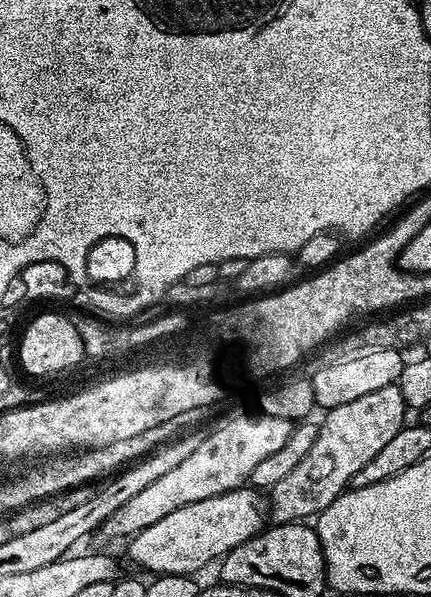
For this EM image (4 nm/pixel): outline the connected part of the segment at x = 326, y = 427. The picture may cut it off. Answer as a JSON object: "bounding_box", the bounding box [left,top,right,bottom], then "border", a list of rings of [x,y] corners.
{"bounding_box":[270,384,406,523],"border":[[[399,384],[387,385],[382,387],[382,391],[373,391],[370,395],[362,395],[362,399],[354,399],[350,403],[342,403],[342,407],[327,410],[323,414],[324,421],[319,422],[320,433],[314,439],[314,447],[310,447],[302,463],[298,463],[298,467],[294,467],[294,471],[290,471],[290,475],[286,475],[286,479],[282,479],[282,483],[270,491],[271,520],[276,523],[304,523],[319,517],[322,511],[326,511],[326,507],[330,507],[330,503],[334,503],[334,499],[338,499],[351,486],[359,469],[365,463],[370,463],[380,448],[404,428],[404,413],[406,414],[406,406]]]}

